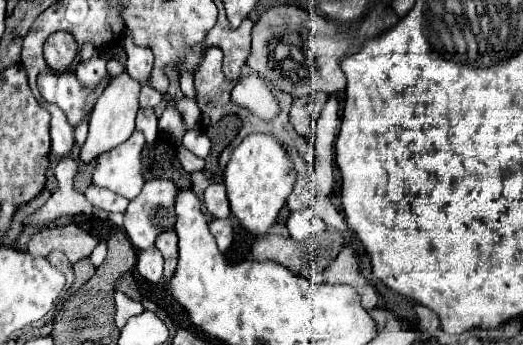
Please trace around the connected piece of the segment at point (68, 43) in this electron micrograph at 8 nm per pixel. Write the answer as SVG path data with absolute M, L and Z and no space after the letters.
M53 33L45 43L45 61L53 71L67 71L79 47L71 33Z

